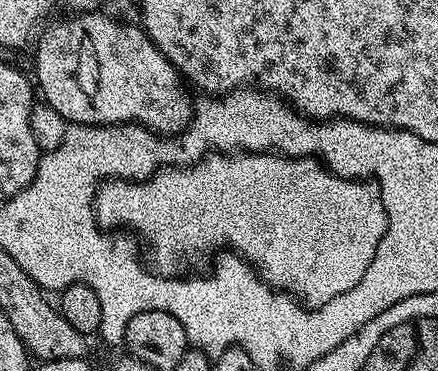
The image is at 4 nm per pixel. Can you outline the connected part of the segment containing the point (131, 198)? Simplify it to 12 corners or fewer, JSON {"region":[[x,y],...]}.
{"region":[[207,154],[98,185],[159,273],[229,250],[319,308],[386,233],[369,179]]}

